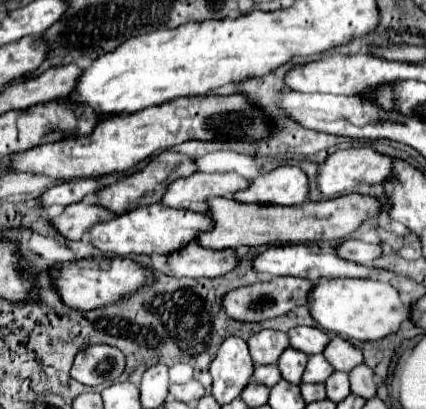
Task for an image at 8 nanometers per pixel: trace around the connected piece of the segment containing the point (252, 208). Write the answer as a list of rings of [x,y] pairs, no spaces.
[[[348,194],[324,202],[304,202],[302,206],[262,206],[244,204],[234,198],[212,198],[210,214],[216,222],[210,234],[202,234],[198,244],[218,248],[238,246],[276,246],[276,244],[306,244],[344,240],[358,230],[366,220],[376,218],[382,210],[382,202],[368,194]]]

